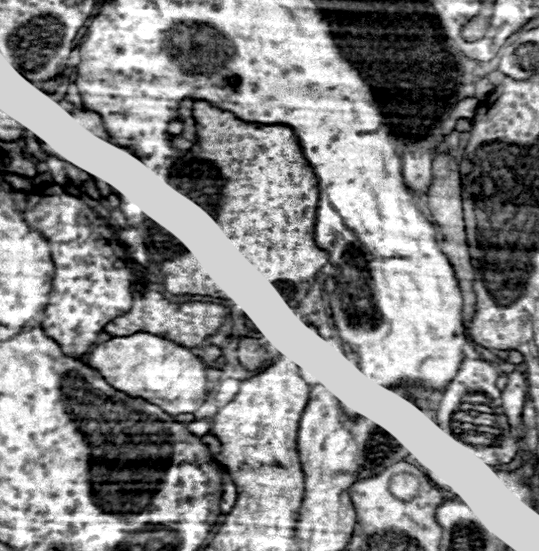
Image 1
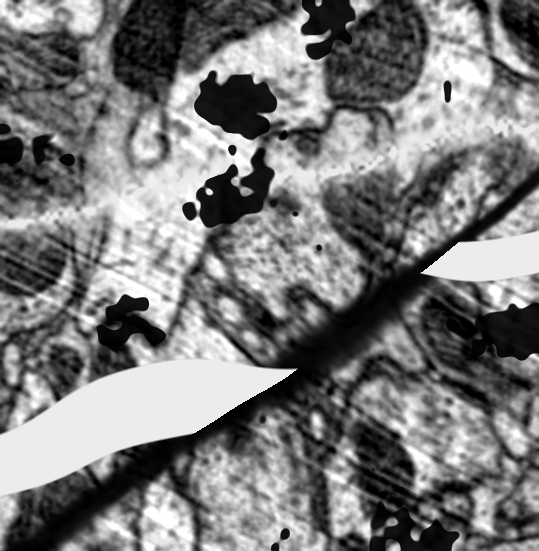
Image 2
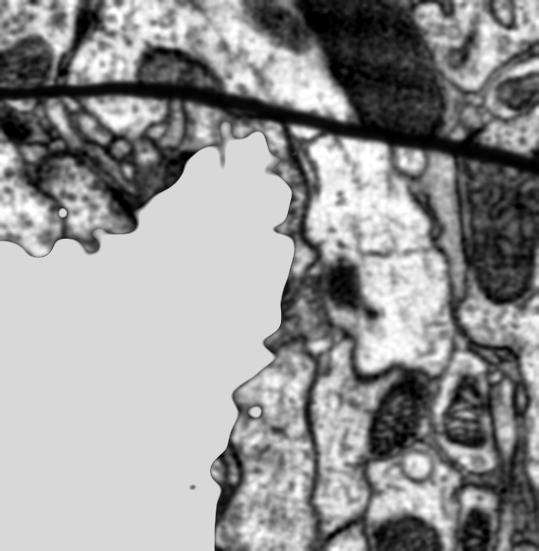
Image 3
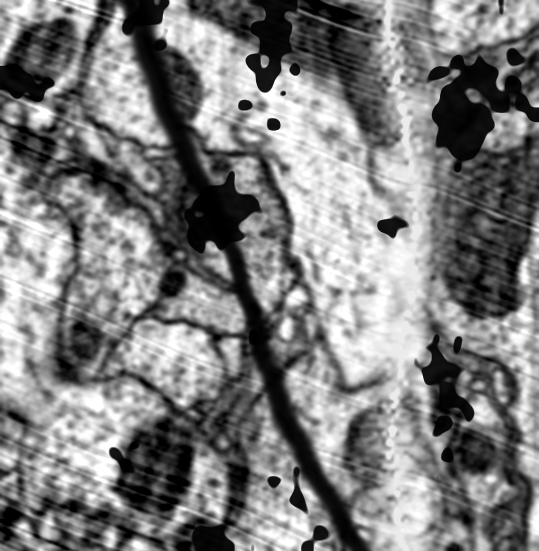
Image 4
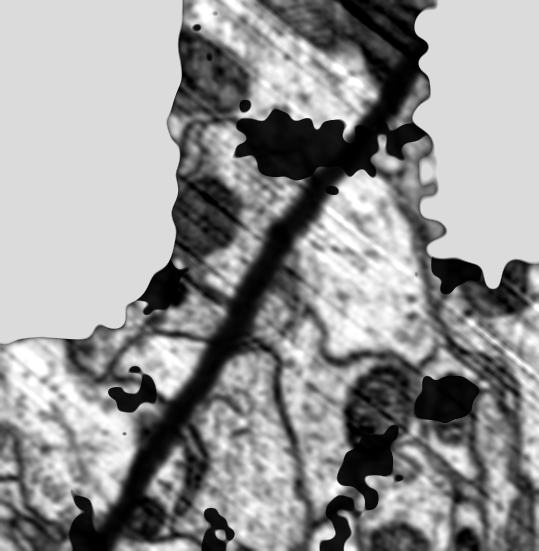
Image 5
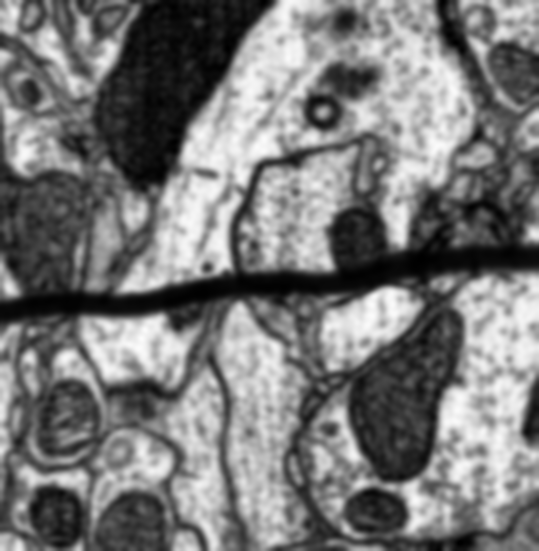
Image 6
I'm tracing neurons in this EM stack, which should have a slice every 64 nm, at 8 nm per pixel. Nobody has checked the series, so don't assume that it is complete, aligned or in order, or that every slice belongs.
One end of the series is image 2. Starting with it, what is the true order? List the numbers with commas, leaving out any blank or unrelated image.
2, 4, 5, 3, 1, 6

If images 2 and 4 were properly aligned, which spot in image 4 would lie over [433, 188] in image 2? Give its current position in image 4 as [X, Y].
[119, 197]

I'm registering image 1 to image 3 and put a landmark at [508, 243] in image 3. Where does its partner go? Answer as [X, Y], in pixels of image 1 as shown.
[511, 254]

